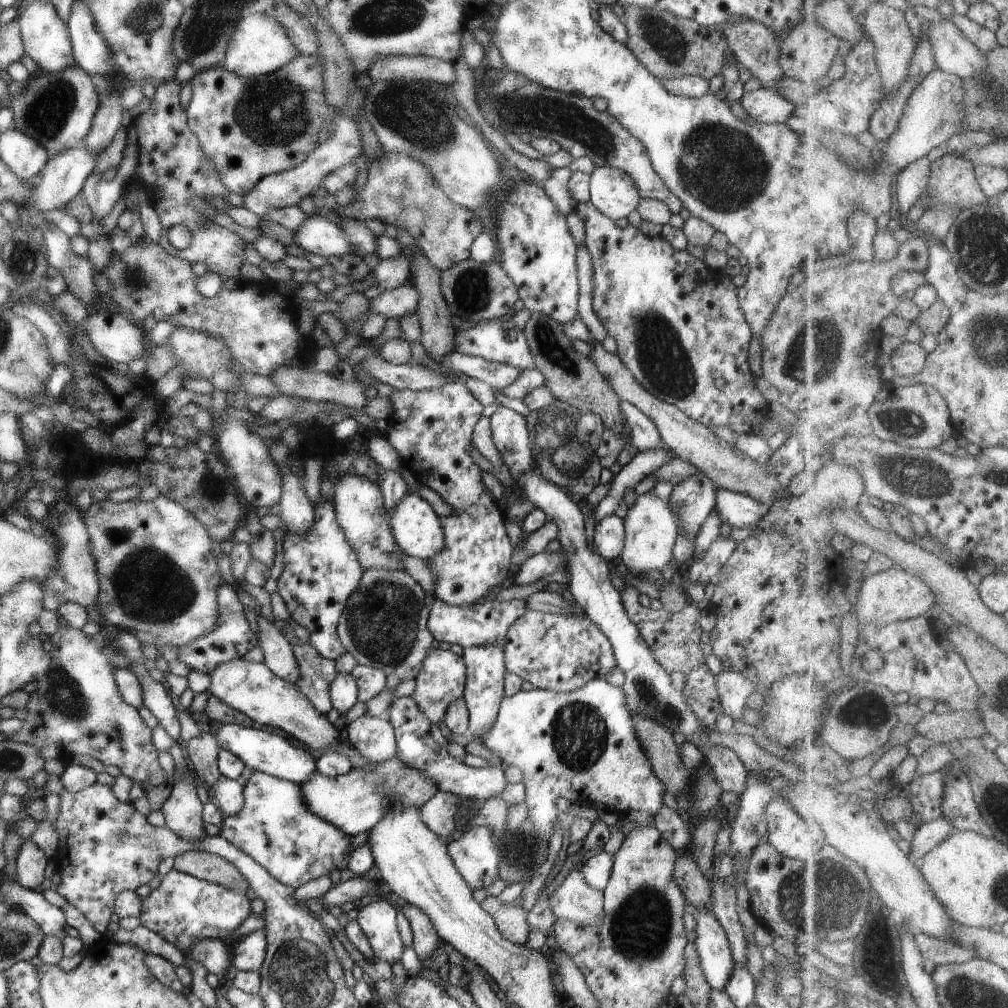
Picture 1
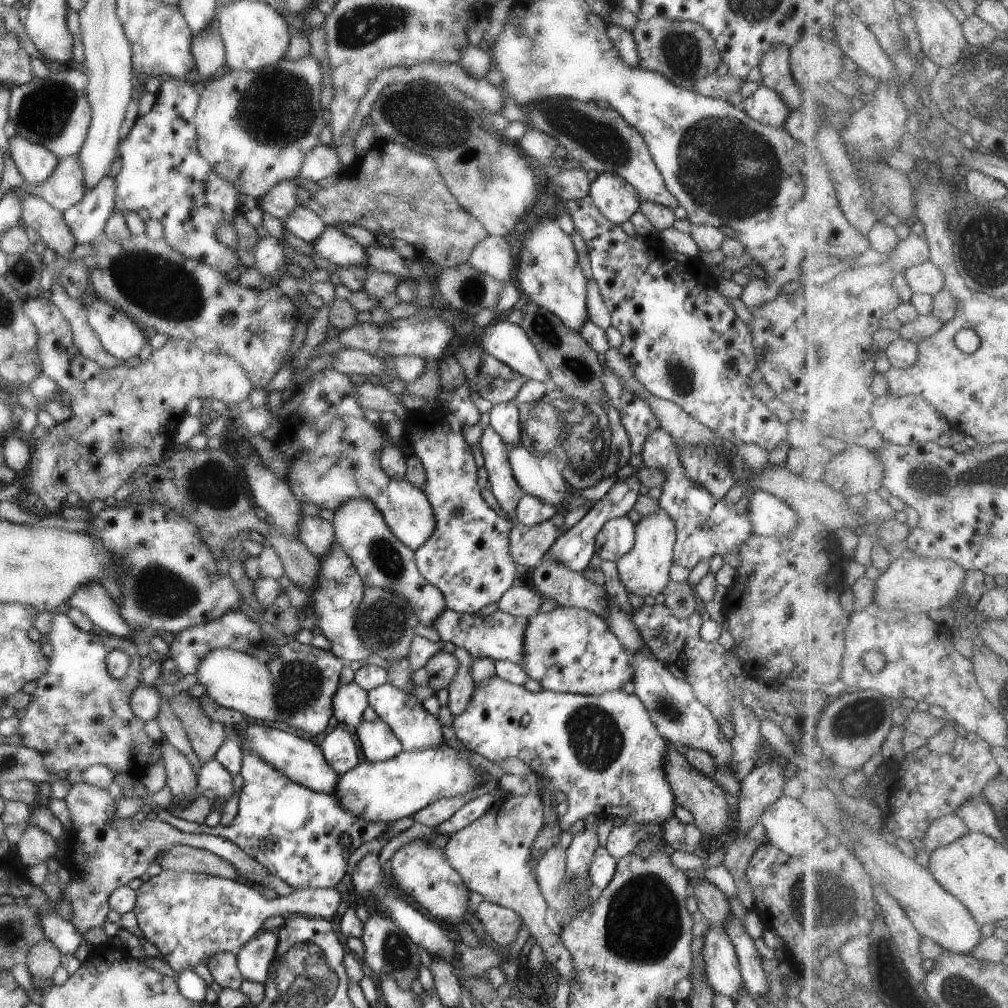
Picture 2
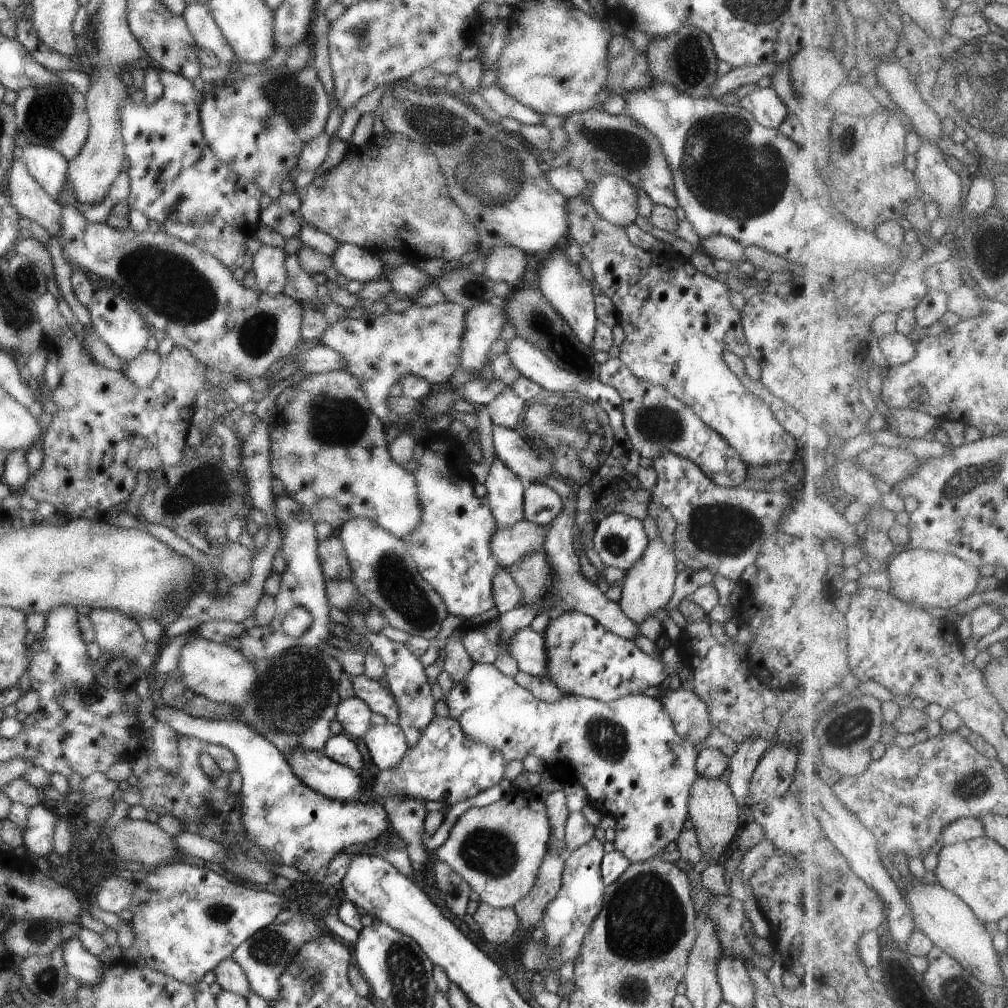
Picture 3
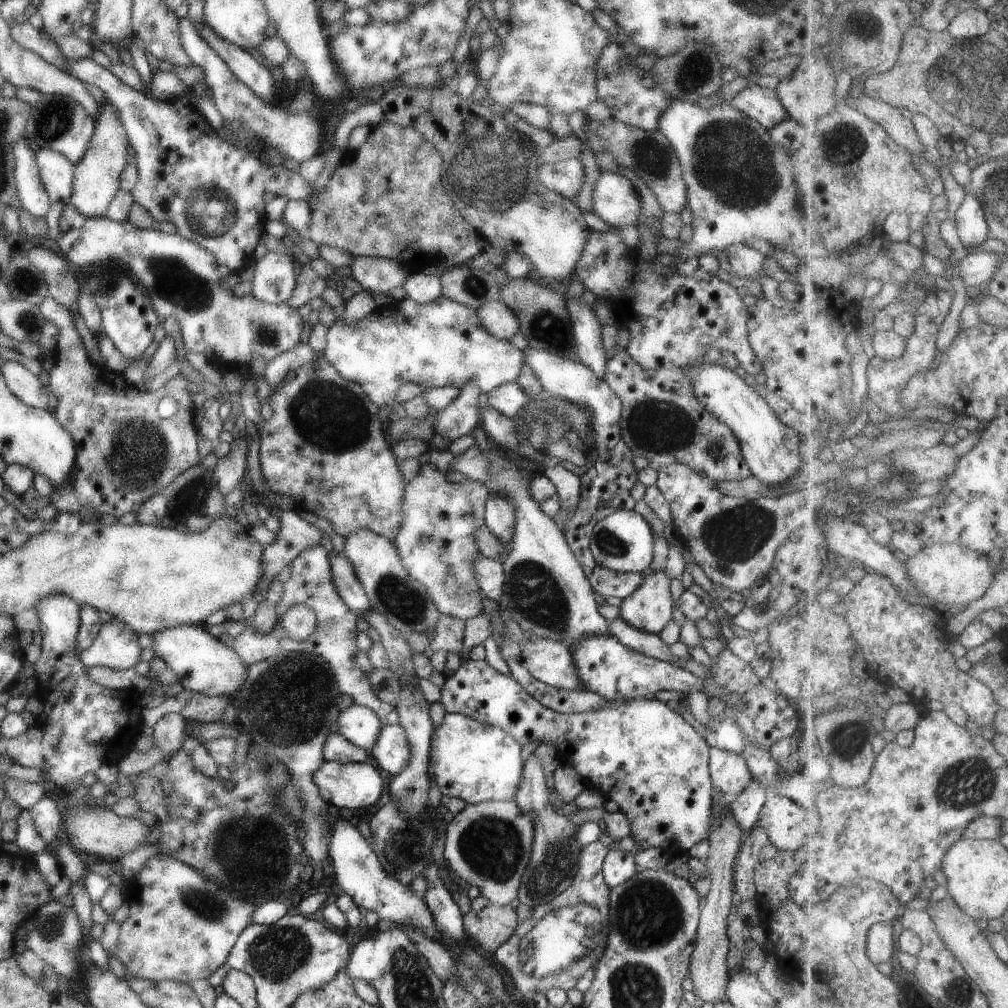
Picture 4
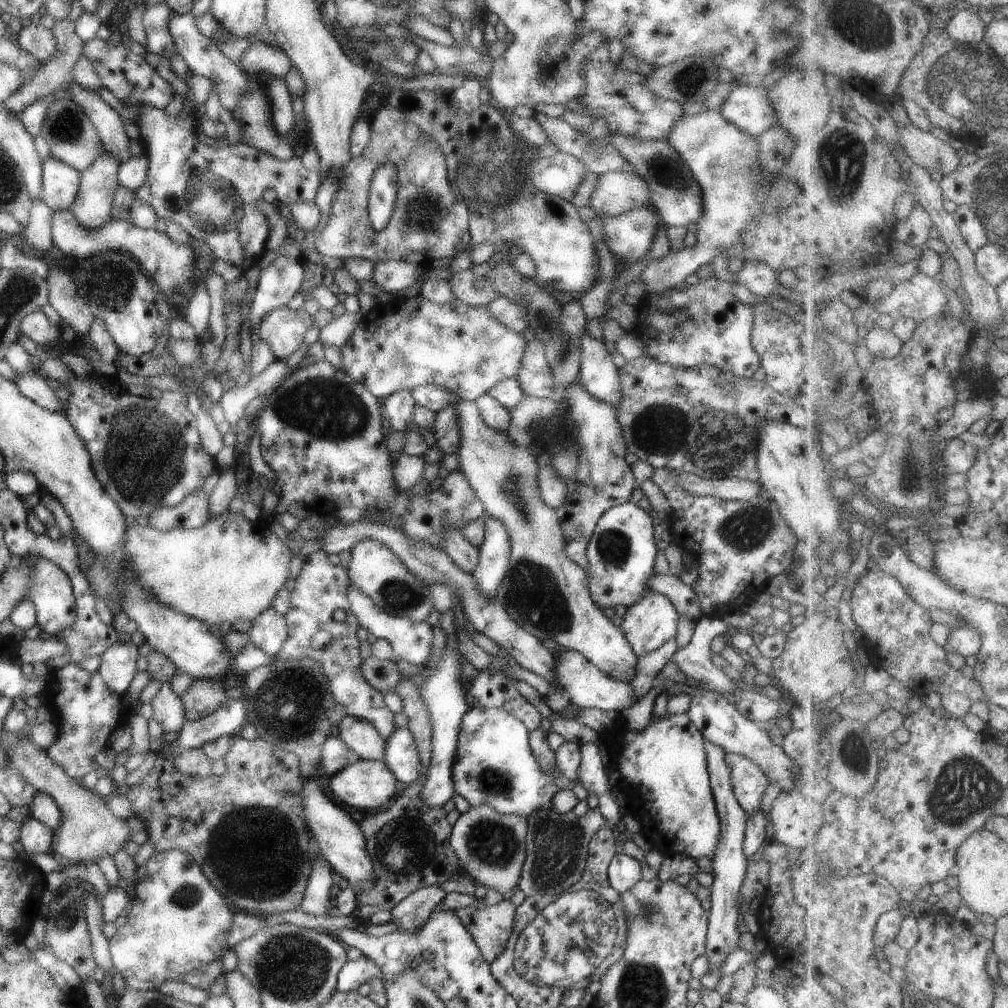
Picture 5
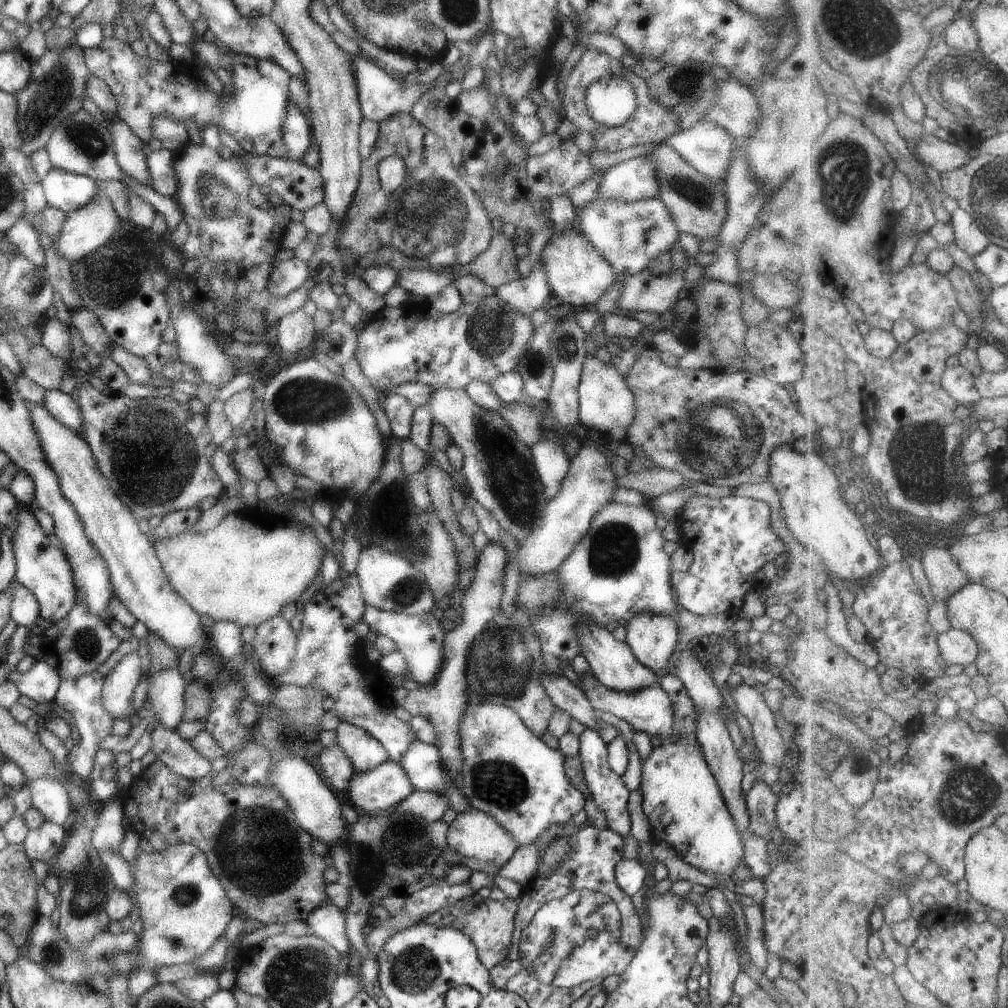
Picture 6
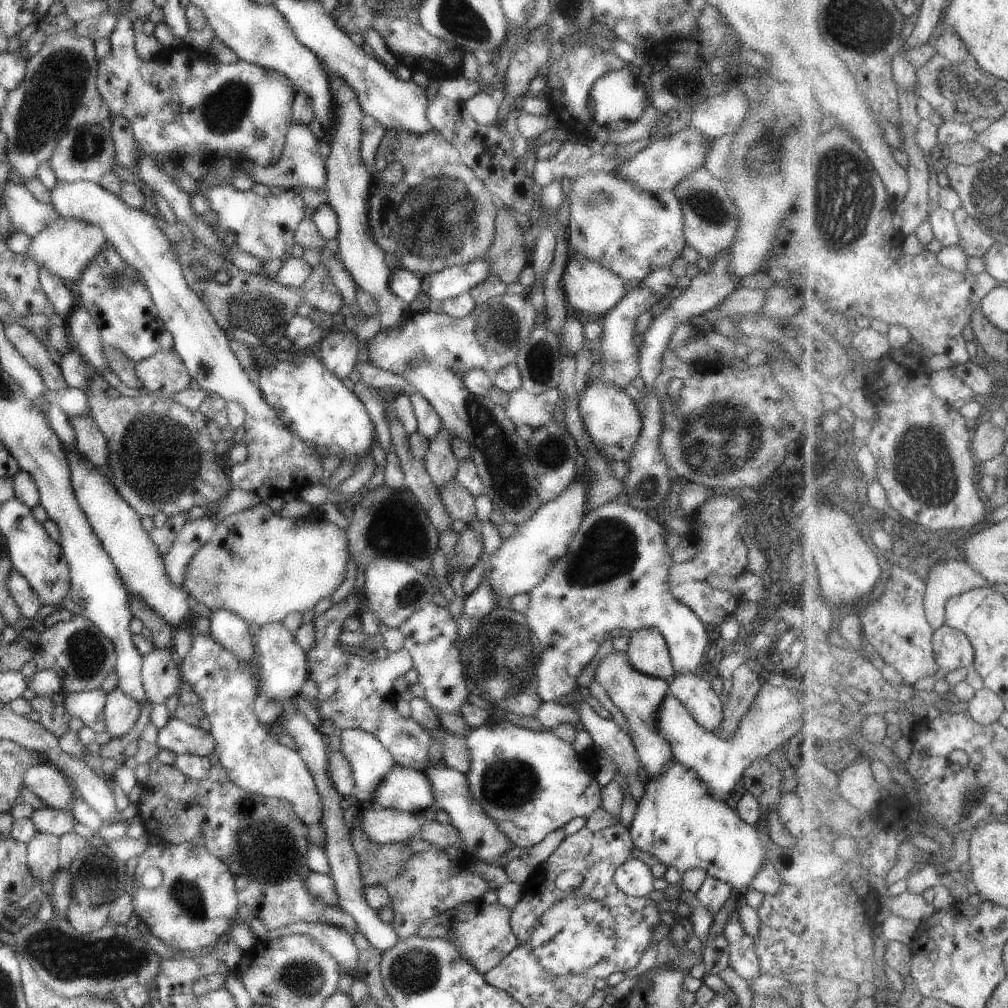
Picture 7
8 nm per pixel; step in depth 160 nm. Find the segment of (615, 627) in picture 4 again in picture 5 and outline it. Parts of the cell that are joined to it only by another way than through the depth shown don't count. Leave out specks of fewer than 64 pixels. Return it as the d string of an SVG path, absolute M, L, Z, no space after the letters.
M702 616L695 621L696 630L689 644L676 649L671 660L688 678L711 691L735 693L739 688L722 669L712 662L711 642L720 635L729 636L735 631L721 617Z

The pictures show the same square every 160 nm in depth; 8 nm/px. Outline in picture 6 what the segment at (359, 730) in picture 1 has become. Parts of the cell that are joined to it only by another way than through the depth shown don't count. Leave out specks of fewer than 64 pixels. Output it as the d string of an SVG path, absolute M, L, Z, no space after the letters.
M414 739L397 763L409 776L416 791L430 790L446 794L449 808L458 813L472 808L463 792L457 790L453 780L447 777L442 757L433 744Z

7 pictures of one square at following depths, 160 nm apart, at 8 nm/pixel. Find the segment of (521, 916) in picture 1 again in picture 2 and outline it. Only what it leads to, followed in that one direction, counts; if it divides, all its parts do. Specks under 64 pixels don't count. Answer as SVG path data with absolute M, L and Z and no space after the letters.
M484 900L475 910L484 930L500 947L508 947L518 938L523 927L520 916L512 909Z

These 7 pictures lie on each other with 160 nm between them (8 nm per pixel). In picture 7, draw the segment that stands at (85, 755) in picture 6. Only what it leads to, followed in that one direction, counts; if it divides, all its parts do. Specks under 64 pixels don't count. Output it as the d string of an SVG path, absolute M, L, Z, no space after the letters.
M102 687L80 692L66 693L63 696L66 712L74 718L80 718L84 726L89 726L96 734L106 732L104 720L106 693Z

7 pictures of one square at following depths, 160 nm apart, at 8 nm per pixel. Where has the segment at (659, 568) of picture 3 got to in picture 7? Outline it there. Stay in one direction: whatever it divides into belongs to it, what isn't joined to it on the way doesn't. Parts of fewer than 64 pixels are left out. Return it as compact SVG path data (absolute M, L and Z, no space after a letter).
M641 628L627 635L629 637L629 643L628 650L625 653L630 664L636 670L639 670L642 674L647 674L654 678L661 678L665 681L676 675L666 641L658 629Z

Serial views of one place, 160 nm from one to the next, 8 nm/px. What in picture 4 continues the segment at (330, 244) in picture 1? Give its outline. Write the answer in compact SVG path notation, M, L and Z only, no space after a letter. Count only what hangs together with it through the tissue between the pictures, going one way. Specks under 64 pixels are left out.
M356 256L350 270L351 278L357 280L362 289L387 295L392 288L402 286L410 272L394 259L381 256Z

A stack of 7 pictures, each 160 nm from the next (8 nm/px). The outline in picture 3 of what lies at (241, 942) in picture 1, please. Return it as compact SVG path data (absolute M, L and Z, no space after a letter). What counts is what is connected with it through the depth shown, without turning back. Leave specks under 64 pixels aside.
M300 911L281 924L270 923L267 927L245 940L234 952L232 958L241 966L247 976L251 990L262 995L269 1004L273 1003L281 993L279 978L288 966L288 962L296 956L297 950L308 941L318 938L320 928L314 924L311 916L302 915Z

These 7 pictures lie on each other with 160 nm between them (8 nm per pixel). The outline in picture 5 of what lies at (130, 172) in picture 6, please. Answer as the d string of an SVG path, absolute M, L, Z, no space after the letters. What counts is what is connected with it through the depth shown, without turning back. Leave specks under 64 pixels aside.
M76 81L71 82L67 92L96 127L106 153L114 155L121 164L132 157L122 117L104 102L96 91L88 90Z

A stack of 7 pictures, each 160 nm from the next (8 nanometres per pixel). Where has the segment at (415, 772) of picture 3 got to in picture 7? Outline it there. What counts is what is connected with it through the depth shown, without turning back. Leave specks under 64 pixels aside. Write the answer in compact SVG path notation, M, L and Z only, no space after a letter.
M496 719L494 722L485 722L478 727L467 727L464 738L466 739L471 760L470 770L465 774L468 786L470 787L473 797L483 806L484 812L497 824L497 827L511 840L511 842L516 844L516 846L529 849L531 846L542 842L542 840L548 836L549 832L555 831L556 829L562 829L564 824L573 818L576 818L576 816L584 816L584 818L590 817L594 814L595 810L601 806L600 789L602 786L600 786L598 782L592 780L592 776L582 768L584 764L582 764L582 762L580 763L580 760L584 760L584 762L589 765L595 763L596 766L598 766L598 762L602 758L602 752L598 746L593 745L588 748L582 753L582 759L580 759L580 755L578 756L574 751L572 744L559 739L551 731L539 732L525 729L523 727L512 725L511 723L504 721L504 719Z

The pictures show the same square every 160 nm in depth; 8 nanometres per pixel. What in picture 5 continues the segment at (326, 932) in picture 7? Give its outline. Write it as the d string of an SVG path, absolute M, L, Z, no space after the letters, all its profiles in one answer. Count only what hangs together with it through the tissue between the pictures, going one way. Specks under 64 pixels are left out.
M322 856L316 857L311 862L309 877L305 888L305 895L299 908L310 914L329 914L334 916L334 907L330 902L333 887L332 867L330 863Z

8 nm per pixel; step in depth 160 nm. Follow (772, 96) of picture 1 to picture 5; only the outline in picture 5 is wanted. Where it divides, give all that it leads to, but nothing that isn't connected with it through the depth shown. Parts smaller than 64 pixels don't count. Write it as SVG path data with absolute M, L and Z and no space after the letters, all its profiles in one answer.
M737 83L729 92L719 113L739 129L742 129L752 136L759 137L769 128L779 125L777 110L770 104L767 90L768 89L763 86L751 86Z

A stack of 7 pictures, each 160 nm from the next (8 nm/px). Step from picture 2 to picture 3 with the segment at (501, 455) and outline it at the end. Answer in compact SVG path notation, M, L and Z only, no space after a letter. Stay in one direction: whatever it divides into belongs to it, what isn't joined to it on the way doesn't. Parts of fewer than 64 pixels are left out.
M496 456L484 485L489 507L500 528L512 527L524 519L523 492L527 484Z

